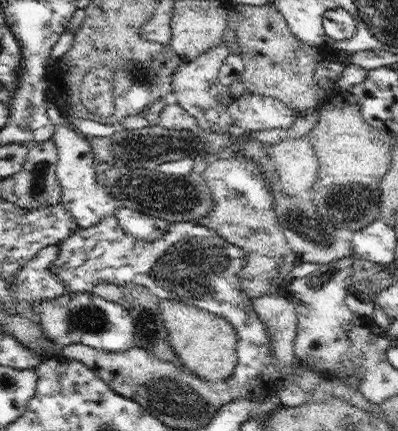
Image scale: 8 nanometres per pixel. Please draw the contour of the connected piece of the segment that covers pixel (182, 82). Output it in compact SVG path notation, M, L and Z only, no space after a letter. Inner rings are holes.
M221 40L221 44L209 48L194 60L183 62L172 77L173 92L177 103L197 120L197 128L231 130L236 127L232 115L228 112L233 98L230 97L228 87L219 82L219 70L230 53L230 48Z

